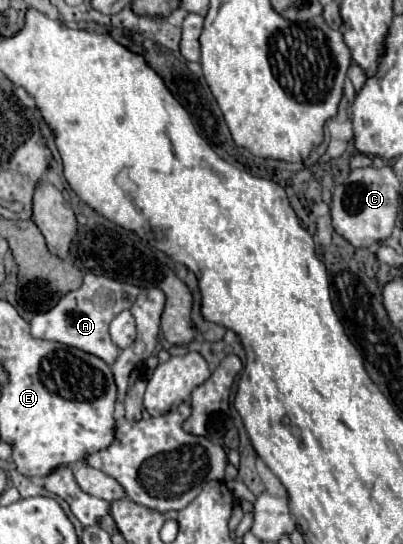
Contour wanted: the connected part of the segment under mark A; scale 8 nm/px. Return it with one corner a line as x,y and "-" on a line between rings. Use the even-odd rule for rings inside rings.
89,272
79,290
65,294
61,298
61,302
47,314
35,314
31,318
31,334
35,338
55,340
55,342
79,348
87,354
99,356
107,364
113,364
119,350
117,350
117,346
113,346
113,342
109,338
109,324
121,310
131,308
137,294
139,294
139,288
133,284
119,282
119,280
113,280
107,276
95,276

